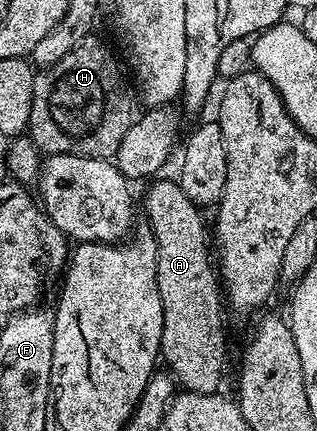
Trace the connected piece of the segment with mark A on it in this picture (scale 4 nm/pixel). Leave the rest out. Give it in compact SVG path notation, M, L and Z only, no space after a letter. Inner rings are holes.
M159 177L147 191L147 196L143 199L143 211L147 214L146 226L149 228L151 236L155 239L157 253L155 254L155 268L157 269L157 293L161 293L161 309L163 310L163 328L161 329L161 345L159 353L162 362L168 363L170 374L177 380L178 386L183 391L192 391L202 395L213 395L220 390L219 382L223 379L223 366L227 363L227 335L223 332L223 307L225 311L225 299L221 294L221 279L217 274L216 264L213 262L213 247L209 242L209 223L203 220L204 212L189 197L185 197L185 189L174 178L163 179Z

